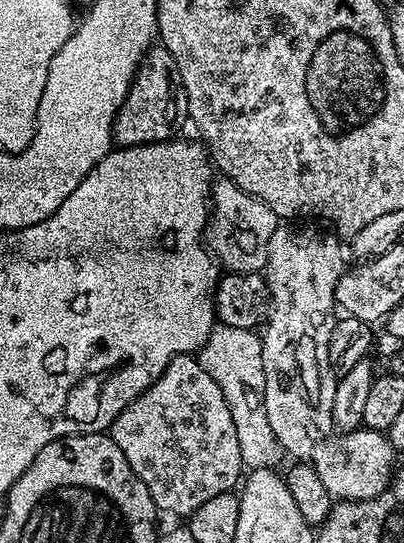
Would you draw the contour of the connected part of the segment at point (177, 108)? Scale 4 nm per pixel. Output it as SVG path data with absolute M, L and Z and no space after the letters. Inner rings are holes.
M155 44L146 51L131 91L125 96L121 108L115 113L113 138L120 147L144 146L150 142L169 142L184 125L188 125L187 93L177 68L177 60L162 44Z

